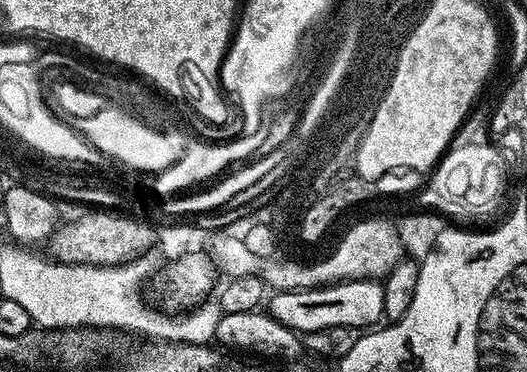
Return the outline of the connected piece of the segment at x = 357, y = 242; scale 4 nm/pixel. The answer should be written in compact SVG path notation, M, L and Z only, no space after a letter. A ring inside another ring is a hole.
M365 218L362 222L355 223L342 236L341 243L326 258L309 265L305 262L296 262L293 258L255 256L255 252L246 250L244 241L240 237L223 238L217 246L222 271L233 270L229 272L238 272L242 277L259 277L268 289L271 287L276 293L312 290L315 287L355 279L379 280L388 275L391 268L395 268L395 264L399 264L407 254L396 225L385 218Z

